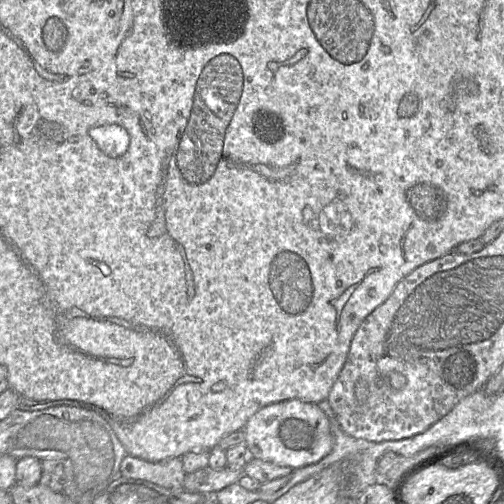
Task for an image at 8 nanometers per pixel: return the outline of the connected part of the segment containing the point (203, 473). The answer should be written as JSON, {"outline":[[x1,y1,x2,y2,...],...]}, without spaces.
{"outline":[[208,466,193,473,186,474,183,488,187,492,202,493,213,496,225,487,237,483,244,475,244,470,233,470,228,467,214,470]]}

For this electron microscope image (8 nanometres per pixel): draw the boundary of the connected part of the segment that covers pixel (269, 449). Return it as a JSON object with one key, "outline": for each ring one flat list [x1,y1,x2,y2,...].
{"outline":[[299,399,285,400,263,407,249,418,243,431,249,458,292,469,317,463,328,455,333,447,333,437,325,413,317,403]]}

